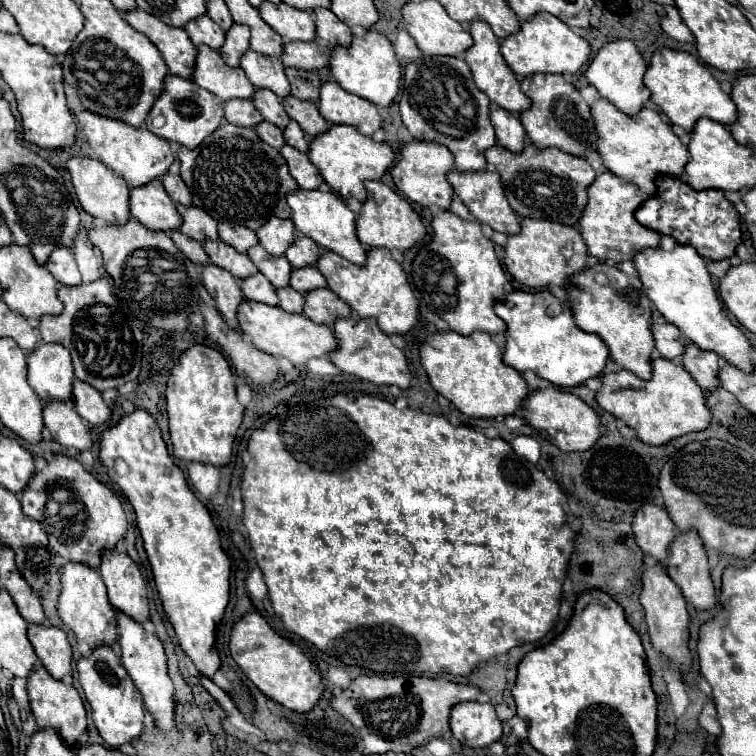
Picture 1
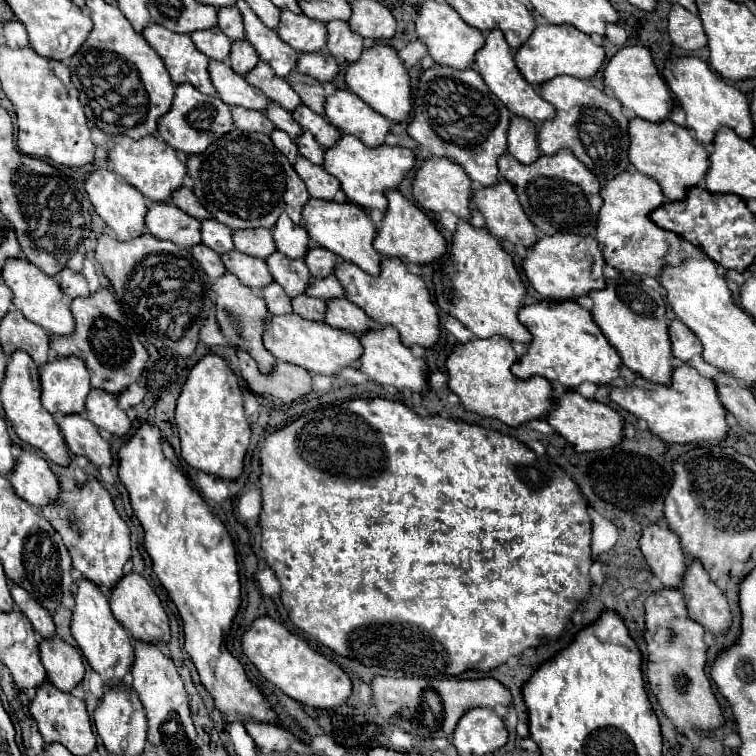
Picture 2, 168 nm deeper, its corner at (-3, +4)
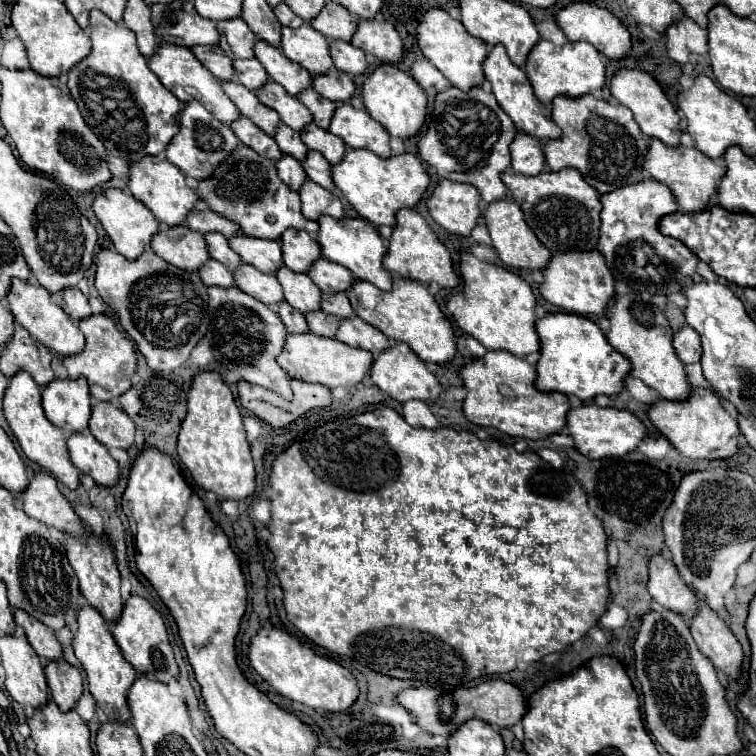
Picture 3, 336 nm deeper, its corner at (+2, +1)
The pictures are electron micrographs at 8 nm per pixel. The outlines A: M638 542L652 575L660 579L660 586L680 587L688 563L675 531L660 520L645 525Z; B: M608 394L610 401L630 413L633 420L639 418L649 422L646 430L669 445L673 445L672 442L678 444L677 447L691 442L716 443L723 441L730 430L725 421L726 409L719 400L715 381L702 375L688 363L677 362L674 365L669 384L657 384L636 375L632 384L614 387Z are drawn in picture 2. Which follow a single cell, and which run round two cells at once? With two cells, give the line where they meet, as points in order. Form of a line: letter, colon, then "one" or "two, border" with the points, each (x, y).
A: one
B: one

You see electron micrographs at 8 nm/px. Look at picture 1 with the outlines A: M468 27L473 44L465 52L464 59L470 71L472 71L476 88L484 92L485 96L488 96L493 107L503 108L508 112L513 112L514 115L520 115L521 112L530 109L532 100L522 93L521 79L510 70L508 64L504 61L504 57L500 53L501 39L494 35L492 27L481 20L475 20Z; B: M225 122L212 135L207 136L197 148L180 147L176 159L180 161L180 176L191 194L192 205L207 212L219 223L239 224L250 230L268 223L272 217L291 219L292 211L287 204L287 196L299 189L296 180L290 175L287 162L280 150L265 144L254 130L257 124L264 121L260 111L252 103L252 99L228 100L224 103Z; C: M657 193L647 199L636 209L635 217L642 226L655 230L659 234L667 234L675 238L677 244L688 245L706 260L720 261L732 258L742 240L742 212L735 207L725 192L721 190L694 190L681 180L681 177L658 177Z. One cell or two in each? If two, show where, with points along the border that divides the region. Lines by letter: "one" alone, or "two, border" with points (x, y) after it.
A: one
B: two, border (225, 122), (239, 125), (253, 128)
C: one

